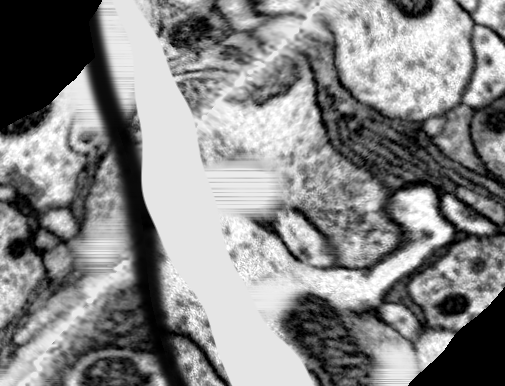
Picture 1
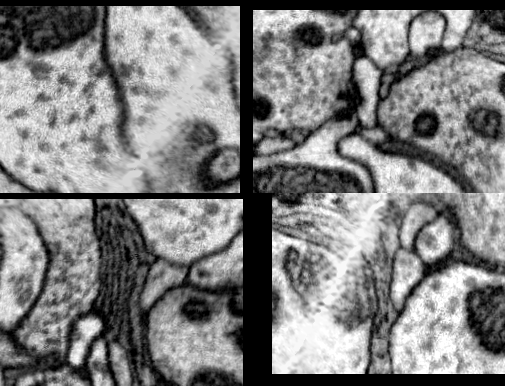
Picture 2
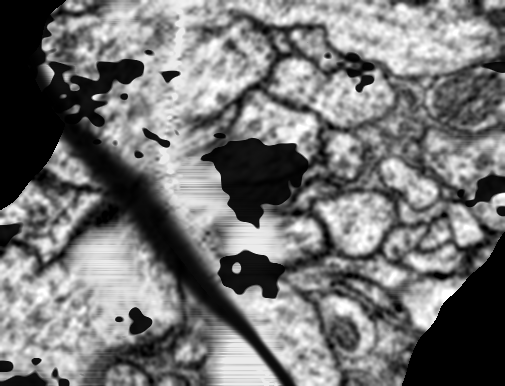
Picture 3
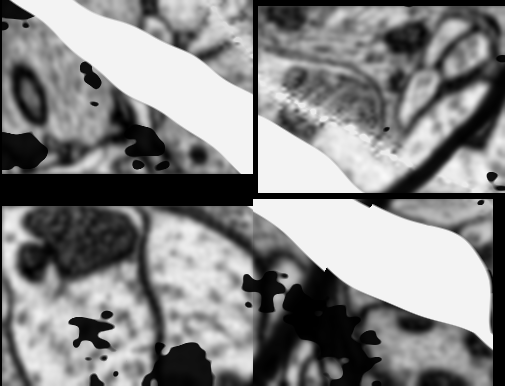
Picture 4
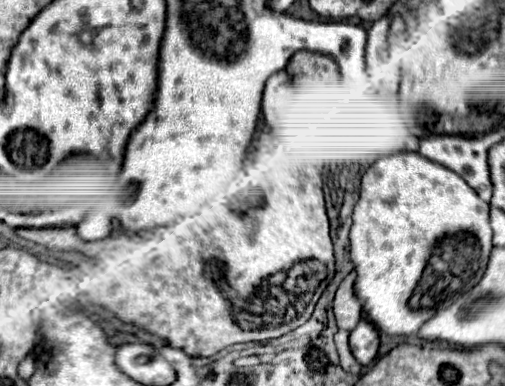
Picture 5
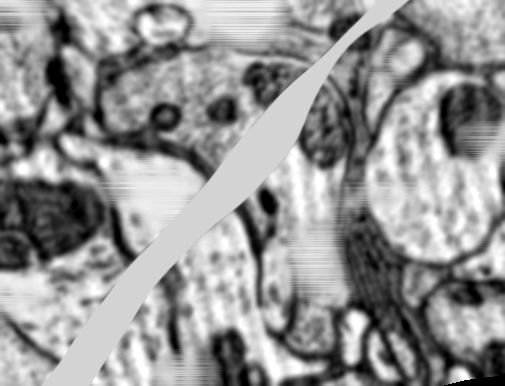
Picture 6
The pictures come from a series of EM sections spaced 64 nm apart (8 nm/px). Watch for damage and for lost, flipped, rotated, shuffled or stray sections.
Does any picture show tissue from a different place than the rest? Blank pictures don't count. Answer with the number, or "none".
3

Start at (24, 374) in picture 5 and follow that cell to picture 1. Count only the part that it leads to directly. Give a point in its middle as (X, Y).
(8, 194)

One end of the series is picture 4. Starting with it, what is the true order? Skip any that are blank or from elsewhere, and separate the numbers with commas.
4, 2, 6, 1, 5

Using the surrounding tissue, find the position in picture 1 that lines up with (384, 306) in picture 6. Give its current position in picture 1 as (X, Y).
(442, 172)

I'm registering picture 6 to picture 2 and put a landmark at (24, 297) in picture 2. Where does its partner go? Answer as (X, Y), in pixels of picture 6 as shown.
(288, 309)

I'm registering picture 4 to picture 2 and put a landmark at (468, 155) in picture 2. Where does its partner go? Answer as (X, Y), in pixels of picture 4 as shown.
(240, 218)

